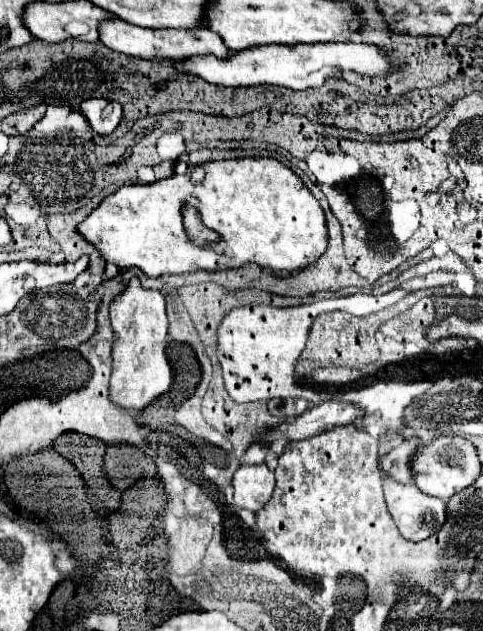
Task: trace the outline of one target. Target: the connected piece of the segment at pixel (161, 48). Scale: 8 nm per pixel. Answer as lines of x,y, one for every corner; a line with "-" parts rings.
112,18
108,22
100,22
100,42
112,50
126,54
126,56
136,56
136,58
144,58
144,60
182,60
188,56
204,56
204,54
214,54
218,58
226,58
230,54
230,50
224,46
220,36
208,28
152,30
152,28
140,28
140,26
128,24
118,18

